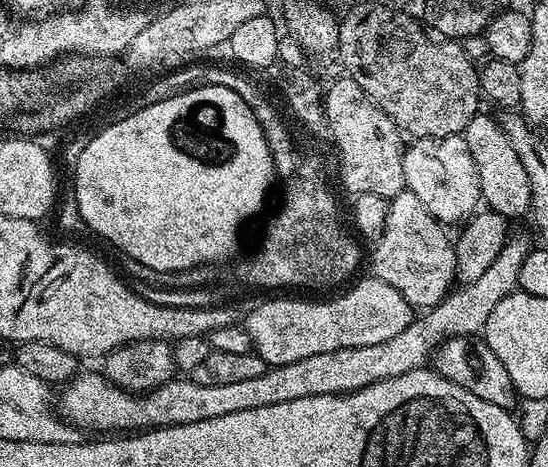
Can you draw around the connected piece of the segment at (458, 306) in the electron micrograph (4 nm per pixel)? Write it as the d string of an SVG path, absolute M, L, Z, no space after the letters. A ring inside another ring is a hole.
M508 237L500 255L477 280L452 289L436 306L424 309L420 318L419 315L412 317L402 332L397 332L397 336L389 340L381 340L381 344L317 352L317 356L305 356L305 360L293 360L293 364L272 366L261 376L234 384L197 384L190 377L176 376L146 394L132 394L129 390L123 390L99 372L79 372L58 391L59 417L83 430L142 432L157 426L197 424L197 420L213 420L233 412L249 412L249 408L265 408L265 404L285 404L285 400L301 400L301 396L348 394L374 382L422 370L432 361L435 351L443 342L453 337L475 336L482 331L493 308L517 290L521 264L528 249L529 243L525 239Z

